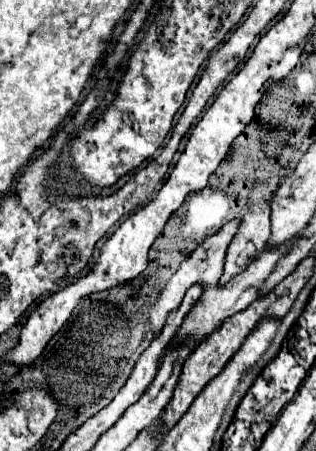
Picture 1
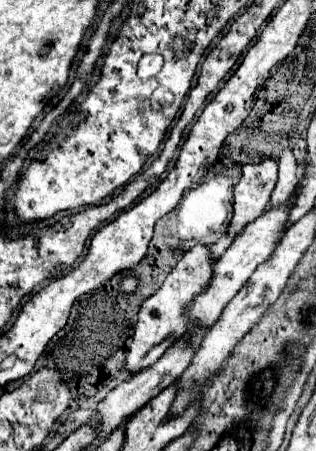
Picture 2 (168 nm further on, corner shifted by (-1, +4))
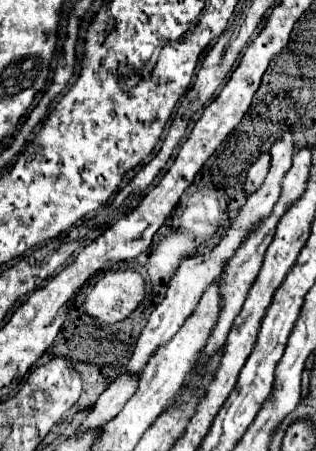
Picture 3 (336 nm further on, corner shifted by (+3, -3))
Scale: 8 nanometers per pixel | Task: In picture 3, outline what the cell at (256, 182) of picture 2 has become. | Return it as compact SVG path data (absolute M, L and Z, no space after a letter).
M263 151L263 153L259 155L259 159L253 163L253 167L251 167L249 173L247 173L247 181L245 181L245 191L247 191L247 193L253 193L253 191L257 191L257 189L261 187L265 175L267 175L267 171L269 171L269 161L271 161L269 151Z

